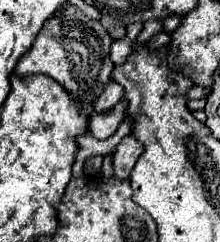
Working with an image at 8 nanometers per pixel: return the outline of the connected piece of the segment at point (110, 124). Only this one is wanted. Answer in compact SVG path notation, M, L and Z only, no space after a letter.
M120 102L108 114L94 114L90 118L90 134L98 140L106 140L108 136L112 136L116 132L118 124L124 120L124 110L126 110L126 104Z

